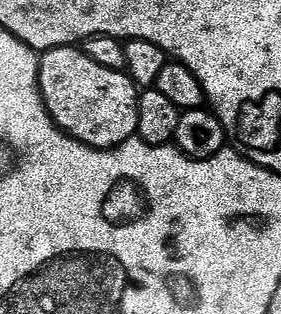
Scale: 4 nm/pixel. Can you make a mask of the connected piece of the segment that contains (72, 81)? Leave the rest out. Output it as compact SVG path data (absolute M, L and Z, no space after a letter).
M78 47L50 48L39 56L39 92L55 125L90 148L115 148L137 133L140 89L126 71L105 70Z

